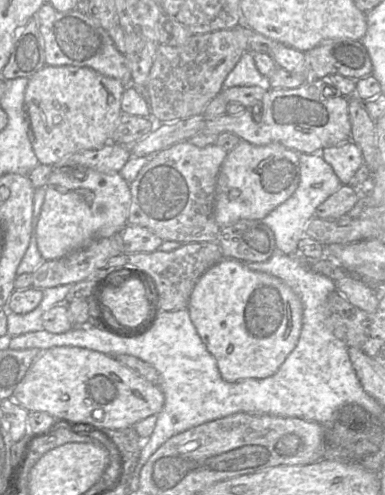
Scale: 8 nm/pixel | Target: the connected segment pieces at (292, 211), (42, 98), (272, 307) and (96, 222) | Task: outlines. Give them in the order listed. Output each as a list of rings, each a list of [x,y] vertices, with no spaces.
[[[300,153],[299,166],[300,180],[294,193],[261,220],[272,230],[277,250],[286,255],[298,252],[298,243],[305,236],[306,227],[315,217],[317,207],[342,186],[331,165],[318,154]]]
[[[45,65],[29,78],[24,96],[28,138],[40,164],[54,165],[63,157],[98,149],[111,141],[122,114],[125,85],[88,68]]]
[[[222,258],[198,279],[187,309],[193,326],[226,382],[265,379],[274,375],[295,348],[302,327],[303,307],[294,291],[281,279],[252,271],[235,259]]]
[[[83,166],[60,167],[53,170],[43,188],[45,199],[36,237],[45,261],[62,258],[95,239],[118,234],[128,224],[131,192],[129,183],[120,173],[103,173]]]

